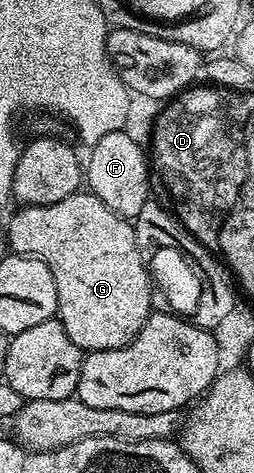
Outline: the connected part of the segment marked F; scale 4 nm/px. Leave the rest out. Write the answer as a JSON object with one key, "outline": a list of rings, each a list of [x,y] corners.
{"outline":[[[122,131],[119,133],[112,133],[111,135],[103,135],[103,139],[99,139],[88,150],[89,161],[87,157],[87,164],[83,169],[83,177],[87,182],[88,192],[94,197],[98,197],[102,205],[107,206],[111,213],[116,213],[121,219],[136,219],[139,211],[143,211],[143,203],[151,200],[151,193],[149,193],[149,173],[151,177],[151,161],[145,153],[141,150],[141,145],[135,138],[129,134],[129,131]]]}

